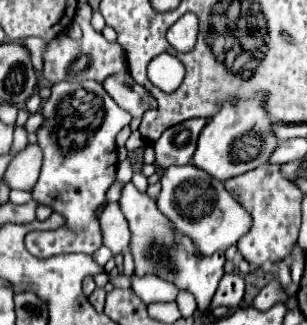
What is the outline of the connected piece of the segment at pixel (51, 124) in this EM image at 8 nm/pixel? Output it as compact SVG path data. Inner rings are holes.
M68 81L56 83L50 99L42 105L42 115L44 123L38 129L38 145L44 151L44 163L32 189L32 199L62 213L66 223L50 233L28 233L26 249L38 259L60 253L92 255L102 245L100 225L94 211L106 201L106 191L116 175L114 139L132 117L114 103L98 81L84 81L84 85Z

